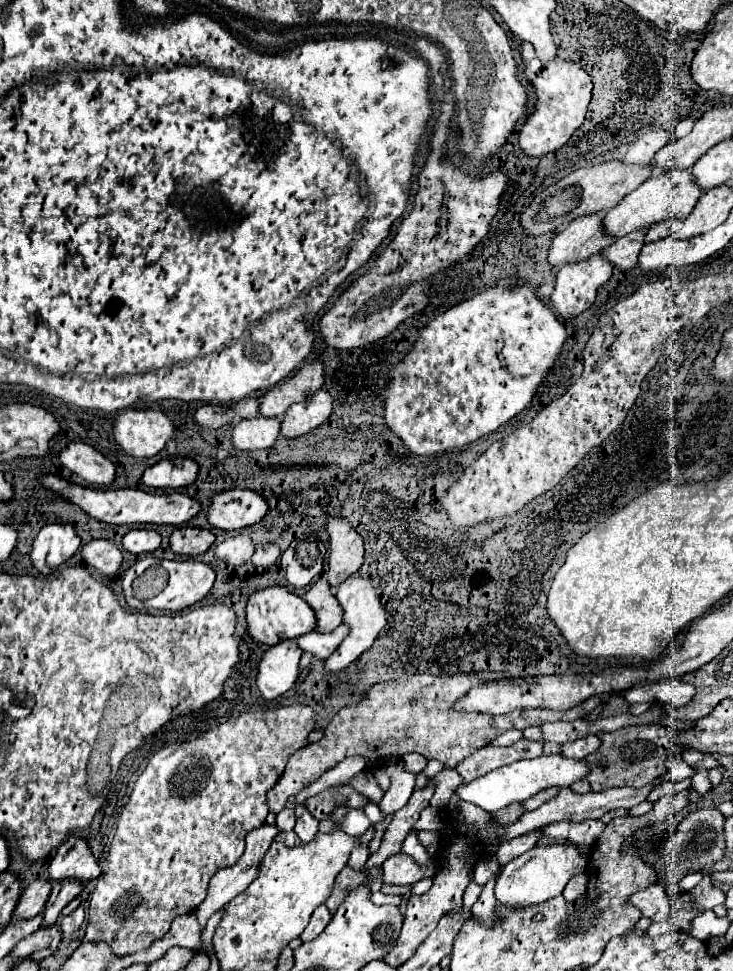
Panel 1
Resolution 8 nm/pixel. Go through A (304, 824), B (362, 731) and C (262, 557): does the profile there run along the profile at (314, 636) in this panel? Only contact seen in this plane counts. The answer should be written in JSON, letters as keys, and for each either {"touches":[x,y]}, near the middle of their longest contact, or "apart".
{"A":"apart","B":"apart","C":"apart"}

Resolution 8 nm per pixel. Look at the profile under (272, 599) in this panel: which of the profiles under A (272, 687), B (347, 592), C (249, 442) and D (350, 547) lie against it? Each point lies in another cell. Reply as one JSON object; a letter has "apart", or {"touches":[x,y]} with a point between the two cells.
{"A":{"touches":[279,641]},"B":"apart","C":"apart","D":"apart"}

